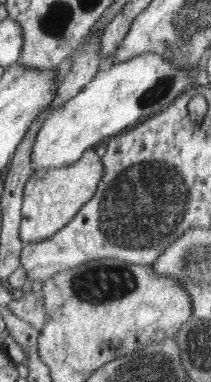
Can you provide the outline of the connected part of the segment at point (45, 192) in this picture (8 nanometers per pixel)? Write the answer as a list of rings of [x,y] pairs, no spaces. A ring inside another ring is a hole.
[[[93,148],[87,149],[81,160],[62,169],[44,169],[35,172],[25,186],[23,218],[20,237],[24,243],[38,243],[50,239],[65,228],[78,212],[96,195],[104,178],[104,162]]]

